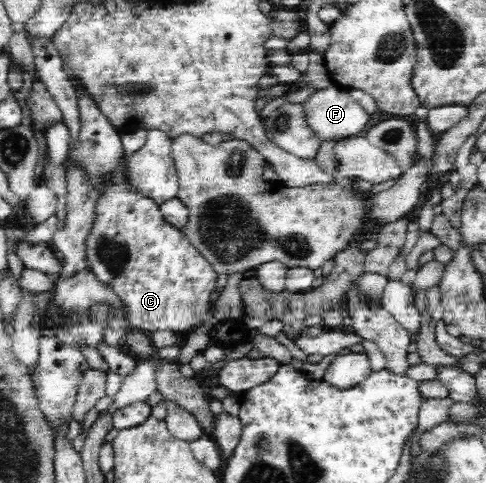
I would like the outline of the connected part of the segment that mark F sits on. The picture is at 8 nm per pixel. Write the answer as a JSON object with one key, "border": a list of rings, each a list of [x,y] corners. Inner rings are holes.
{"border":[[[338,84],[316,90],[303,106],[308,125],[322,141],[356,136],[366,130],[370,120],[364,108]]]}

